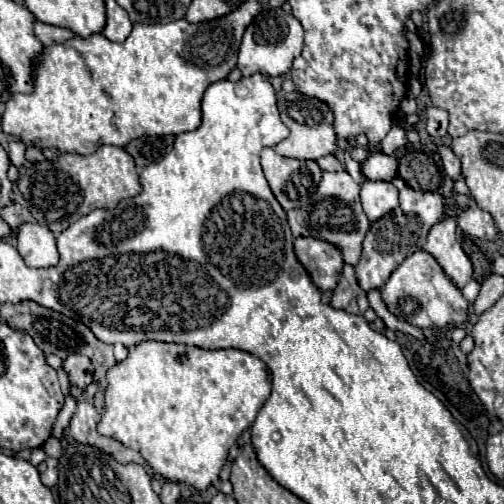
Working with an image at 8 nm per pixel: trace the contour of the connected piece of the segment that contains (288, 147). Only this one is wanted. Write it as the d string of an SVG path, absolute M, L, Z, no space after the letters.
M289 92L289 94L281 94L279 112L281 112L281 120L291 130L291 134L275 146L277 154L287 158L297 158L297 160L319 160L321 156L333 154L337 150L333 110L325 102L301 92Z

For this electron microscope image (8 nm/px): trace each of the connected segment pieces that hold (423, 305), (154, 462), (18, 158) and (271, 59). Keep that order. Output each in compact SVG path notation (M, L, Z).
M417 250L403 260L403 264L383 284L381 296L389 312L417 328L459 326L467 320L469 314L469 302L465 300L463 292L457 288L453 280L447 278L439 262L425 250Z
M141 342L141 344L133 346L129 350L129 356L123 362L117 362L113 368L107 370L106 379L105 414L103 414L101 422L99 422L101 436L121 440L121 444L125 444L127 448L137 450L145 458L145 462L153 468L153 472L161 474L167 480L189 484L189 486L193 486L197 490L207 490L211 484L215 484L219 480L219 472L221 472L221 468L223 468L223 464L225 464L225 460L229 456L229 448L253 424L259 408L263 406L263 402L271 394L271 382L269 382L267 364L263 360L259 360L257 356L253 356L249 352L243 352L243 350L203 350L203 348L197 348L197 346L167 344L167 342Z
M11 142L9 144L9 158L15 166L25 166L25 144L23 142Z
M267 8L253 18L253 22L247 26L243 34L237 68L241 70L243 76L251 76L255 72L261 72L263 76L281 76L289 72L293 58L301 54L301 48L303 48L301 22L293 14L285 14L281 8Z

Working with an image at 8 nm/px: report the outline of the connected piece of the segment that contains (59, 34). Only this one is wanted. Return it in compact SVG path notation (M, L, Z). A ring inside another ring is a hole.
M35 20L35 36L43 42L43 46L51 46L51 44L59 44L59 42L65 42L65 40L73 38L73 32L67 30L67 28L49 26L49 24L43 24L43 22Z

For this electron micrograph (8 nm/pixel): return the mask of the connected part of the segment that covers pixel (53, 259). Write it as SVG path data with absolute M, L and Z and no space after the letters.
M23 224L17 230L17 250L31 268L51 268L59 262L57 240L41 224Z

